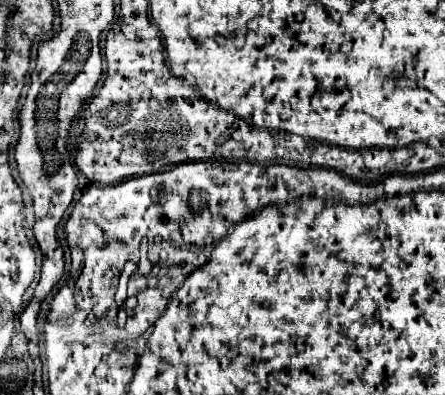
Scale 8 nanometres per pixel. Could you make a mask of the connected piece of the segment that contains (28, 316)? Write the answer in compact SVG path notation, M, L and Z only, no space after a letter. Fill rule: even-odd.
M32 299L30 305L24 309L24 313L20 315L20 323L22 323L22 331L28 339L28 347L30 347L30 355L34 359L34 363L40 363L40 347L38 347L38 313L40 313L42 301L40 299Z

